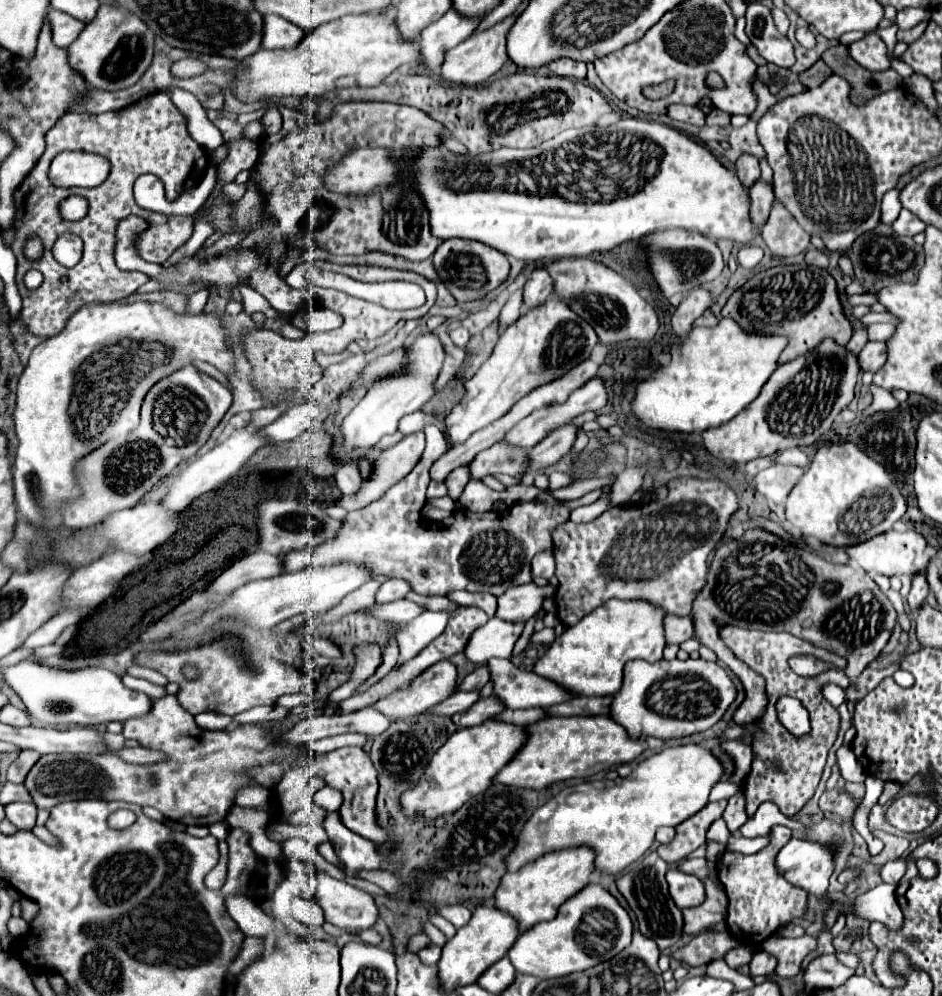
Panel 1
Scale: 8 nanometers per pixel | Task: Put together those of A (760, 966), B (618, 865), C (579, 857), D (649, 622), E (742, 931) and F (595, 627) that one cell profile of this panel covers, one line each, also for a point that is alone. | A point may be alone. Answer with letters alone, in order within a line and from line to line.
A
B
C
D F
E

